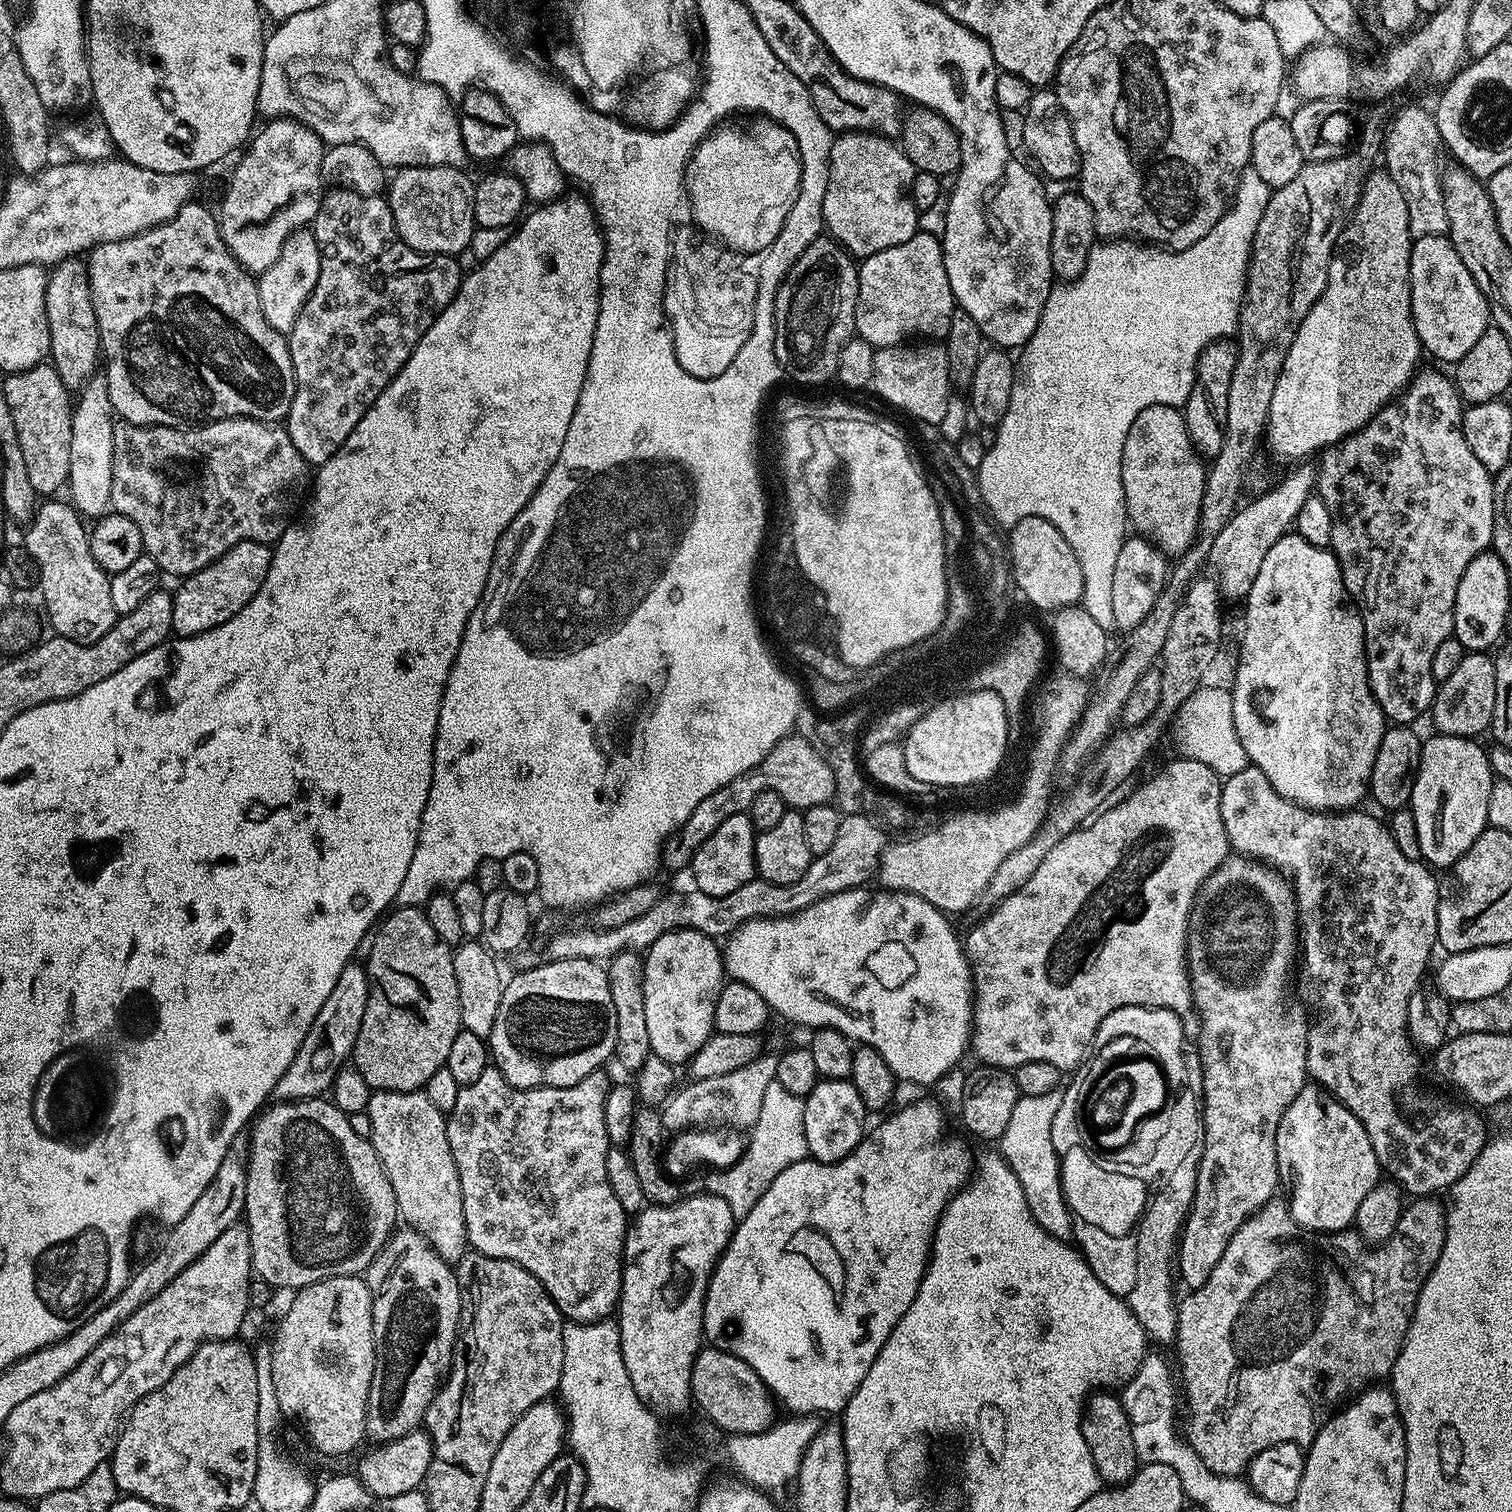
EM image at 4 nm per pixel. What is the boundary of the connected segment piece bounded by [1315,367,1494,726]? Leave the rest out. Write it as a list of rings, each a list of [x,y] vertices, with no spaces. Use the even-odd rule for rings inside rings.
[[[1425,367],[1423,370],[1417,371],[1416,375],[1412,377],[1412,383],[1385,407],[1378,414],[1374,414],[1374,418],[1370,418],[1370,422],[1366,422],[1357,432],[1353,432],[1344,440],[1340,440],[1337,444],[1323,449],[1319,453],[1318,467],[1316,469],[1316,484],[1315,491],[1322,498],[1322,502],[1326,502],[1326,506],[1330,509],[1330,514],[1334,516],[1334,530],[1332,531],[1332,543],[1330,551],[1336,556],[1336,561],[1340,564],[1342,570],[1342,578],[1344,585],[1352,598],[1353,604],[1356,605],[1356,610],[1359,612],[1362,622],[1364,623],[1364,653],[1368,659],[1368,684],[1372,687],[1374,698],[1378,702],[1378,706],[1384,712],[1385,721],[1391,722],[1396,726],[1412,726],[1415,725],[1415,720],[1420,715],[1427,713],[1432,706],[1432,700],[1436,696],[1436,689],[1438,681],[1432,676],[1430,670],[1430,662],[1434,662],[1434,653],[1438,650],[1438,646],[1442,646],[1442,642],[1446,642],[1453,635],[1452,627],[1454,626],[1454,602],[1458,594],[1458,582],[1462,582],[1462,574],[1466,574],[1466,566],[1470,566],[1470,562],[1474,562],[1474,558],[1478,554],[1489,551],[1492,535],[1494,534],[1494,494],[1492,493],[1492,486],[1494,483],[1493,473],[1486,470],[1486,466],[1482,466],[1482,462],[1478,462],[1478,458],[1474,458],[1474,450],[1470,450],[1470,446],[1466,446],[1466,438],[1462,434],[1462,418],[1464,417],[1465,405],[1462,403],[1459,392],[1456,391],[1456,385],[1451,379],[1448,380],[1440,372],[1435,372],[1434,369]]]

